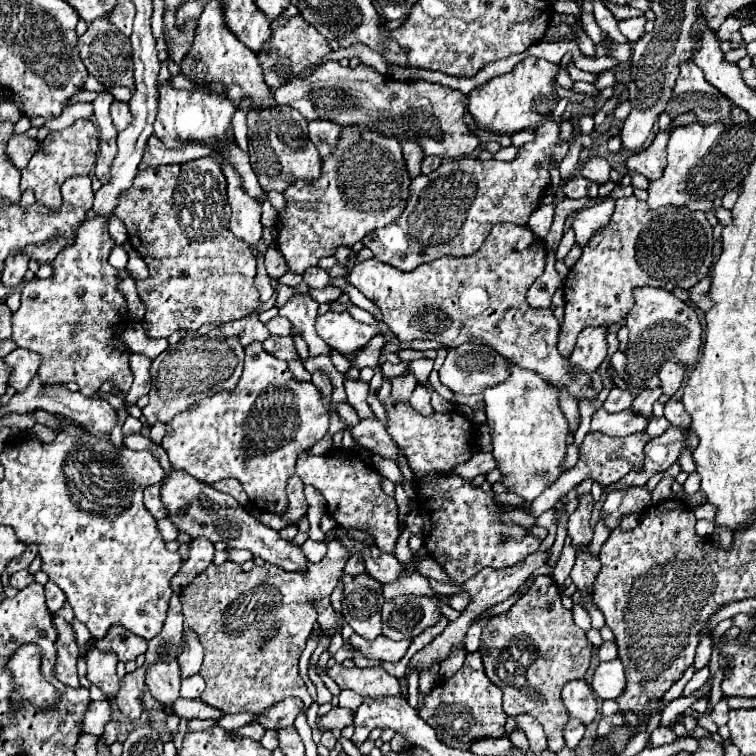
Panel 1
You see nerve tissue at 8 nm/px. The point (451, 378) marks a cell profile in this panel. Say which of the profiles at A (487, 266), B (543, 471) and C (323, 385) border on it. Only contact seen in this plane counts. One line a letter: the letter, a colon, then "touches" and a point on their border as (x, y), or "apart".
A: touches (500, 353)
B: touches (499, 383)
C: apart

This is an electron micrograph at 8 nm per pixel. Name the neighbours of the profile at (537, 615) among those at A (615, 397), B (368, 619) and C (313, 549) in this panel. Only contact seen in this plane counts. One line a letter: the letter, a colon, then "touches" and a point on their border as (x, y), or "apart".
A: apart
B: apart
C: apart

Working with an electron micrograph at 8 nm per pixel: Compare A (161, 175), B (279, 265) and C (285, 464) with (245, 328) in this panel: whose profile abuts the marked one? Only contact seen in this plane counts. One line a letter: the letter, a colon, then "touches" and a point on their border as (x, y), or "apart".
A: touches (225, 322)
B: apart
C: touches (252, 343)

